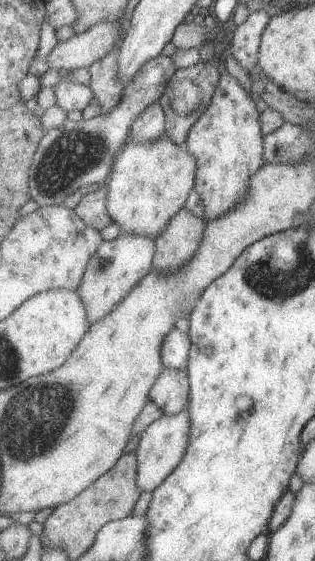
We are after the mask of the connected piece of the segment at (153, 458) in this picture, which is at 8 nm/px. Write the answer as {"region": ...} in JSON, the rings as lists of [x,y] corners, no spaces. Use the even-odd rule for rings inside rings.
{"region":[[[189,408],[180,414],[160,418],[146,430],[137,449],[138,472],[140,472],[138,484],[142,492],[154,492],[182,464],[190,448],[190,432],[192,432],[192,416]]]}

